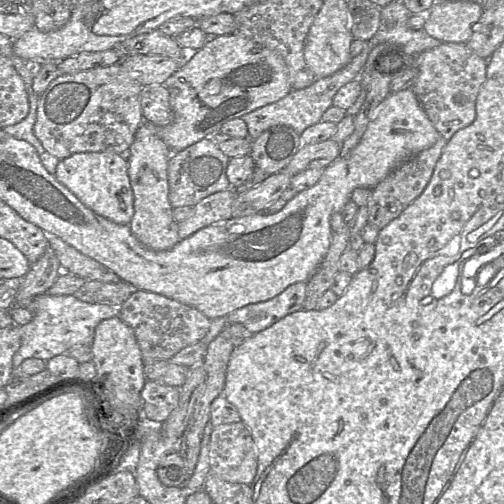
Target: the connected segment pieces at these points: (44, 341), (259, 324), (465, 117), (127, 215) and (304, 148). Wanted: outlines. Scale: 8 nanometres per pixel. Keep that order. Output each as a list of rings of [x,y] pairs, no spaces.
[[[45,293],[37,297],[36,315],[20,327],[21,345],[12,359],[14,368],[18,368],[28,358],[48,361],[54,356],[68,353],[74,346],[91,346],[96,326],[103,320],[119,316],[119,307],[86,303],[74,295],[51,296]]]
[[[297,282],[269,300],[234,310],[227,315],[227,324],[242,324],[251,334],[263,331],[285,316],[301,310],[306,288],[306,282]]]
[[[441,43],[415,56],[414,66],[418,69],[418,77],[412,89],[435,129],[448,141],[458,130],[475,120],[476,99],[486,79],[487,60],[477,56],[464,43]]]
[[[83,152],[59,161],[54,176],[87,208],[122,225],[129,225],[134,215],[133,191],[125,155],[113,152]]]
[[[332,139],[316,144],[302,145],[285,170],[294,177],[307,169],[322,168],[340,156],[342,145]]]

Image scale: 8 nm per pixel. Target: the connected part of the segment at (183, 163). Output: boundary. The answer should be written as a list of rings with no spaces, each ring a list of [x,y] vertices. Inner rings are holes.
[[[210,138],[190,145],[189,147],[173,152],[168,163],[169,202],[173,208],[181,206],[194,207],[198,202],[216,192],[231,188],[226,175],[228,158]]]

